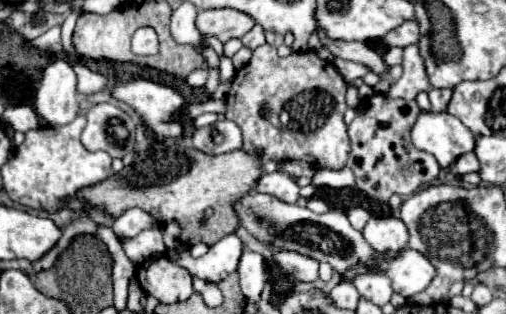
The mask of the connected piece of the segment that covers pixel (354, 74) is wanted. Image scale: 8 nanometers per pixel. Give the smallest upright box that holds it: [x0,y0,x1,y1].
[333,59,369,81]

